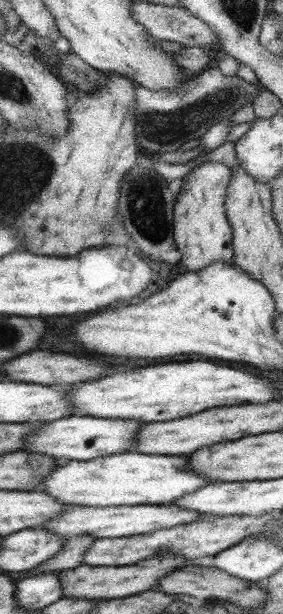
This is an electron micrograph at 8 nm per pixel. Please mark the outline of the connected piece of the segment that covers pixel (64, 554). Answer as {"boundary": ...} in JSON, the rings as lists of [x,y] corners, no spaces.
{"boundary":[[[78,535],[65,539],[63,548],[56,555],[49,558],[44,563],[39,564],[36,569],[29,572],[29,576],[42,576],[42,574],[56,574],[62,570],[77,568],[83,564],[84,552],[95,541],[95,536]]]}

